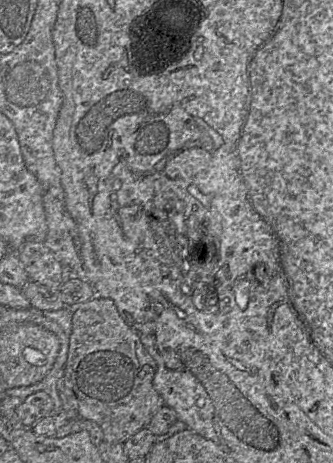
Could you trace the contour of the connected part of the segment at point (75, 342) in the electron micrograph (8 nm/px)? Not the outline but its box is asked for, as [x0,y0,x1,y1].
[64,296,165,444]

